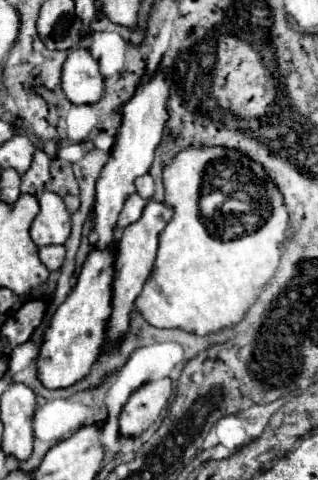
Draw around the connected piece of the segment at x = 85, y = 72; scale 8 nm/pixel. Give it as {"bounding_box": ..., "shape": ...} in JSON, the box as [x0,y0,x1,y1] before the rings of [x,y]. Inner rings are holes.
{"bounding_box":[62,52,104,104],"shape":[[[70,52],[62,66],[62,90],[72,104],[94,104],[102,98],[104,78],[90,52]]]}

